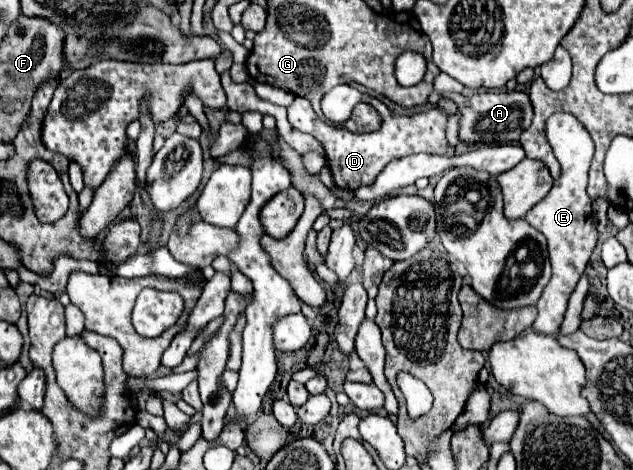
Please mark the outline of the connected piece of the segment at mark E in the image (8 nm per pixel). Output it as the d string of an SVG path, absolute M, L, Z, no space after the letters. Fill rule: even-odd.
M555 113L546 122L547 138L551 142L551 148L561 164L561 178L555 180L555 186L549 190L549 194L537 202L527 212L527 222L545 234L547 238L547 250L553 266L551 282L545 286L541 294L541 304L537 302L539 316L533 322L533 330L539 334L555 334L565 318L569 296L575 290L581 274L585 272L585 266L589 262L589 256L597 244L599 234L593 230L591 222L591 200L585 192L587 188L587 172L593 158L593 140L585 132L573 115L569 113Z

